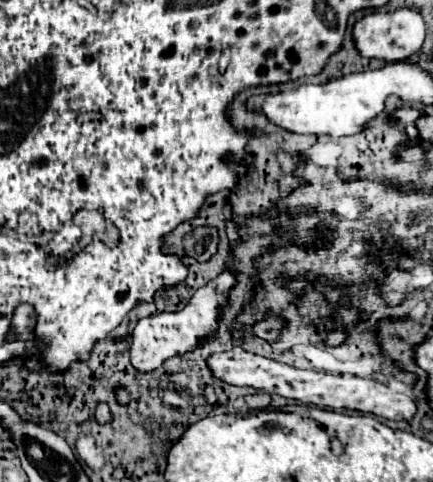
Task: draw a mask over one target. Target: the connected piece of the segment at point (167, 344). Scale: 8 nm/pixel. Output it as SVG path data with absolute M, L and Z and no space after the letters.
M223 273L203 289L199 289L189 305L179 313L159 313L153 317L139 319L135 331L133 331L133 345L131 345L131 363L137 371L153 371L157 369L165 359L173 355L181 355L185 351L191 351L193 347L201 345L201 339L205 335L211 335L217 327L217 307L225 303L227 289L233 285L233 275Z

